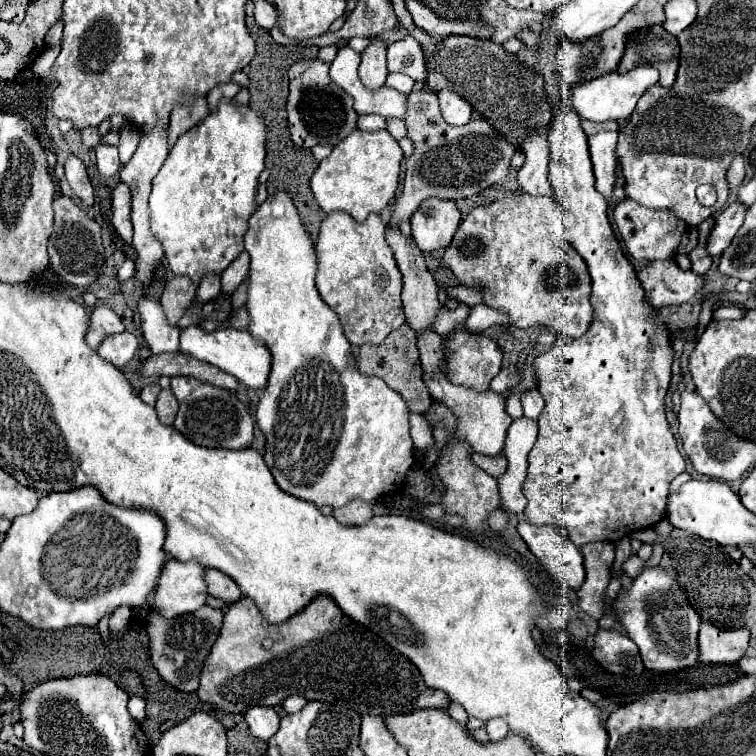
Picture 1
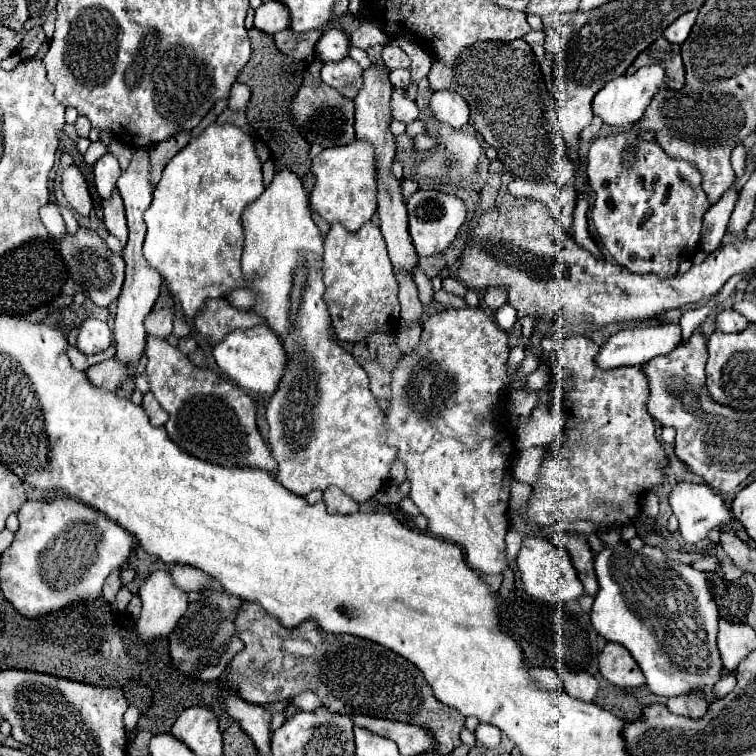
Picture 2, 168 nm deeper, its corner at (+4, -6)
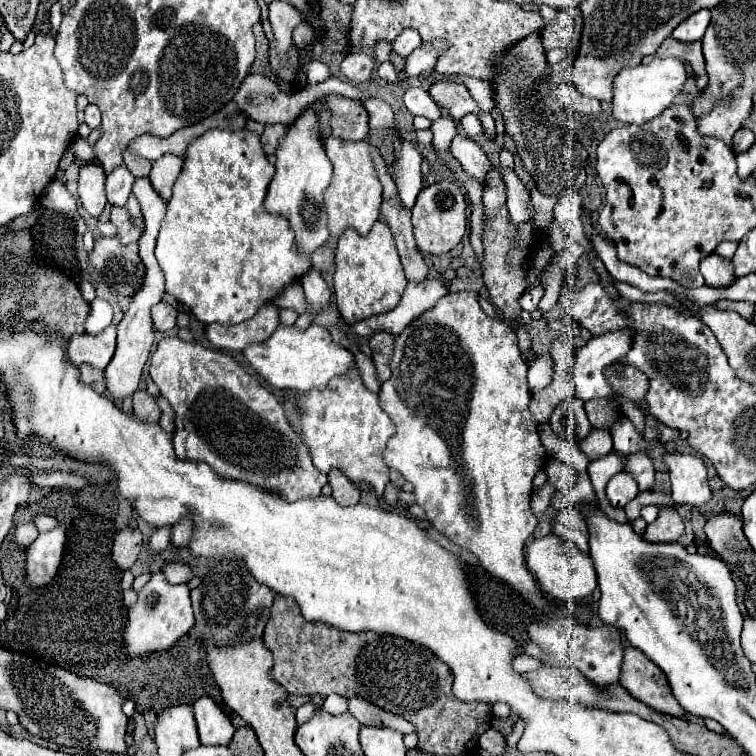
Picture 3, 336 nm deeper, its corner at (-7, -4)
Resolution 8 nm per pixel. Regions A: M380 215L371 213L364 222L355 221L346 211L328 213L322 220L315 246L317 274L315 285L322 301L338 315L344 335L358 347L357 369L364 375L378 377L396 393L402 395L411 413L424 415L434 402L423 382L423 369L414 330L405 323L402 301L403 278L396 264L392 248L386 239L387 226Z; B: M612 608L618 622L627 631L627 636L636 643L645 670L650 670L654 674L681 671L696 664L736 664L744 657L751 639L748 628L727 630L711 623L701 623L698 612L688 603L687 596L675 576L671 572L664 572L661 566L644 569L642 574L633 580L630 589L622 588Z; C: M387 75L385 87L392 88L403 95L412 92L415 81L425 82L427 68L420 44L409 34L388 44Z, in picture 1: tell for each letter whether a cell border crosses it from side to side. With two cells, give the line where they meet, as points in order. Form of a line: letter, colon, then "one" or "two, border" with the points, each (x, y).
A: two, border (404, 321), (381, 342), (363, 344), (358, 347)
B: two, border (701, 623), (696, 634), (697, 663)
C: two, border (389, 72), (407, 74), (414, 81)

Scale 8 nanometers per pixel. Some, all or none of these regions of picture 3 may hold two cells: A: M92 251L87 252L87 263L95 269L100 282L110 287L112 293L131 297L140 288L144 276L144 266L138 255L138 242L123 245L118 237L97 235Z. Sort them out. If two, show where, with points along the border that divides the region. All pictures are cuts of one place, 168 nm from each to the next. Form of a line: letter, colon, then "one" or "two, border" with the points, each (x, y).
A: one

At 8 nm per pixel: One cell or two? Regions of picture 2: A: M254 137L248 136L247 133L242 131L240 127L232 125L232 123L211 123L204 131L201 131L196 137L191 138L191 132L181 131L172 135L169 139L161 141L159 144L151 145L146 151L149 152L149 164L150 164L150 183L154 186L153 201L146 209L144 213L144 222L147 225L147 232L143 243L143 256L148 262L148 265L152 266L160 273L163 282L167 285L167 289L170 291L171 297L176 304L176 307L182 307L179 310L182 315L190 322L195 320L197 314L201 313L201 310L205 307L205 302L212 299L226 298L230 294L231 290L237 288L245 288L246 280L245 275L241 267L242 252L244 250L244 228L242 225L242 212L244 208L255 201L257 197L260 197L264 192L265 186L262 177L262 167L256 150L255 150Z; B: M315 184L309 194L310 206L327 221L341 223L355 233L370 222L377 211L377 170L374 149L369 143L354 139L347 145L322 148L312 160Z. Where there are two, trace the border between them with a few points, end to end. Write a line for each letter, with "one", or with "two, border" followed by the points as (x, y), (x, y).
A: two, border (190, 137), (187, 143), (163, 167), (161, 176), (154, 188)
B: one

